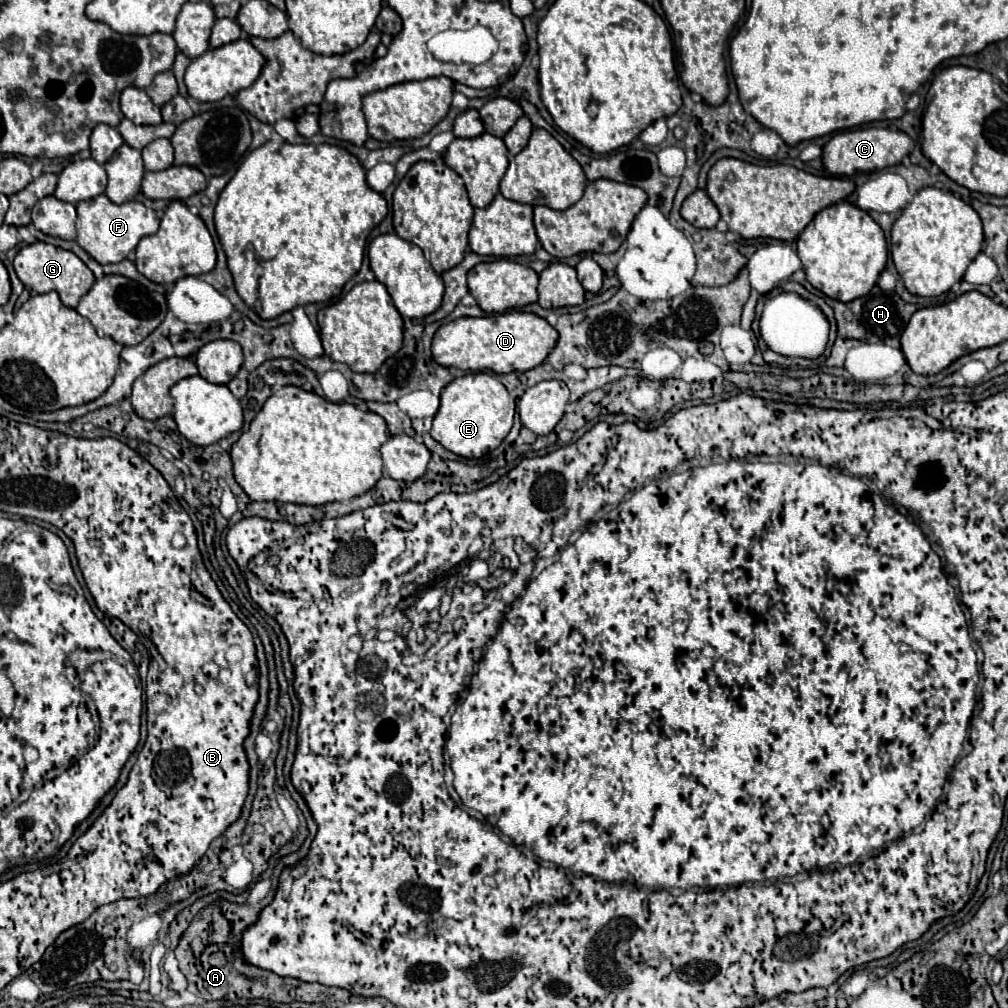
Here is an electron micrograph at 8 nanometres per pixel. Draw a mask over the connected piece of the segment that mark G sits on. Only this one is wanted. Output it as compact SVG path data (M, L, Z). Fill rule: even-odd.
M41 241L23 247L17 253L13 265L15 265L17 277L23 281L23 285L29 291L35 291L35 293L57 291L59 297L61 297L61 303L65 307L77 307L79 299L91 289L91 285L95 281L91 269L75 253L59 249L59 247L53 247L49 243L41 243Z

